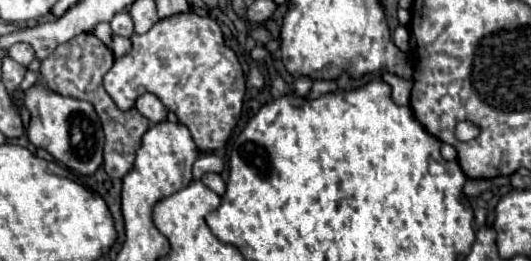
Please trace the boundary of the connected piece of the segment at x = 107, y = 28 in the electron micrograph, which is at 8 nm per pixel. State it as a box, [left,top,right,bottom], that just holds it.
[93,23,111,47]

